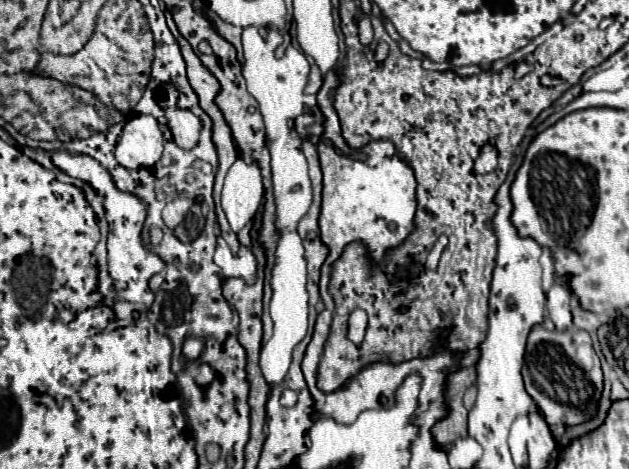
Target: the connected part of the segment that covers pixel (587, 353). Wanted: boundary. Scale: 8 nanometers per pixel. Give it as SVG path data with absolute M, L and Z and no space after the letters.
M536 325L532 329L532 333L528 335L522 377L524 377L524 385L526 385L528 395L538 405L540 413L544 413L548 425L558 425L560 421L566 425L580 425L580 423L586 423L586 421L596 417L604 379L602 379L600 359L594 353L592 339L586 331L546 331L542 325Z

